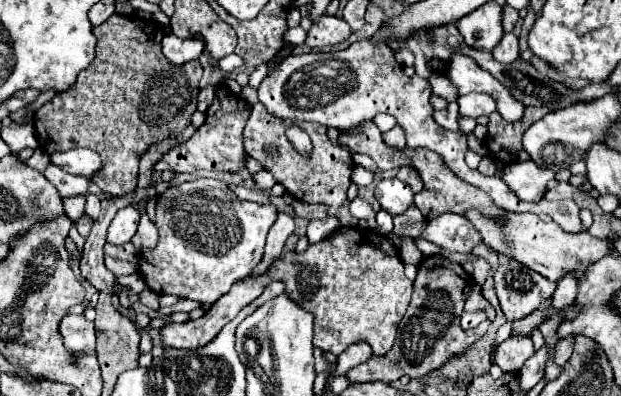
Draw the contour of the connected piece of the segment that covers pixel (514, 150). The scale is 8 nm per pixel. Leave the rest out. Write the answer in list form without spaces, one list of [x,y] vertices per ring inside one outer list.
[[[526,106],[526,114],[518,122],[506,122],[498,112],[490,114],[486,136],[488,156],[492,160],[498,160],[500,164],[530,160],[530,156],[522,150],[522,134],[532,122],[540,120],[546,112],[550,112],[546,106],[540,108]]]

